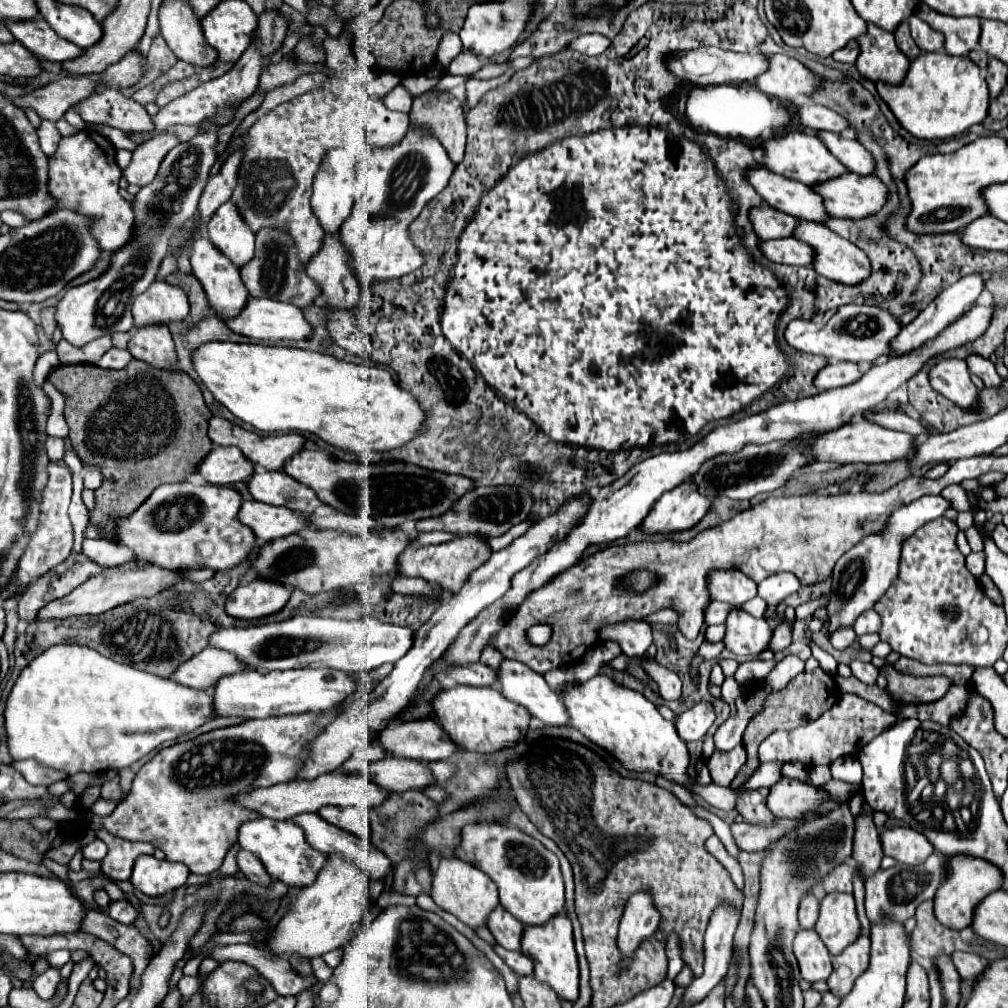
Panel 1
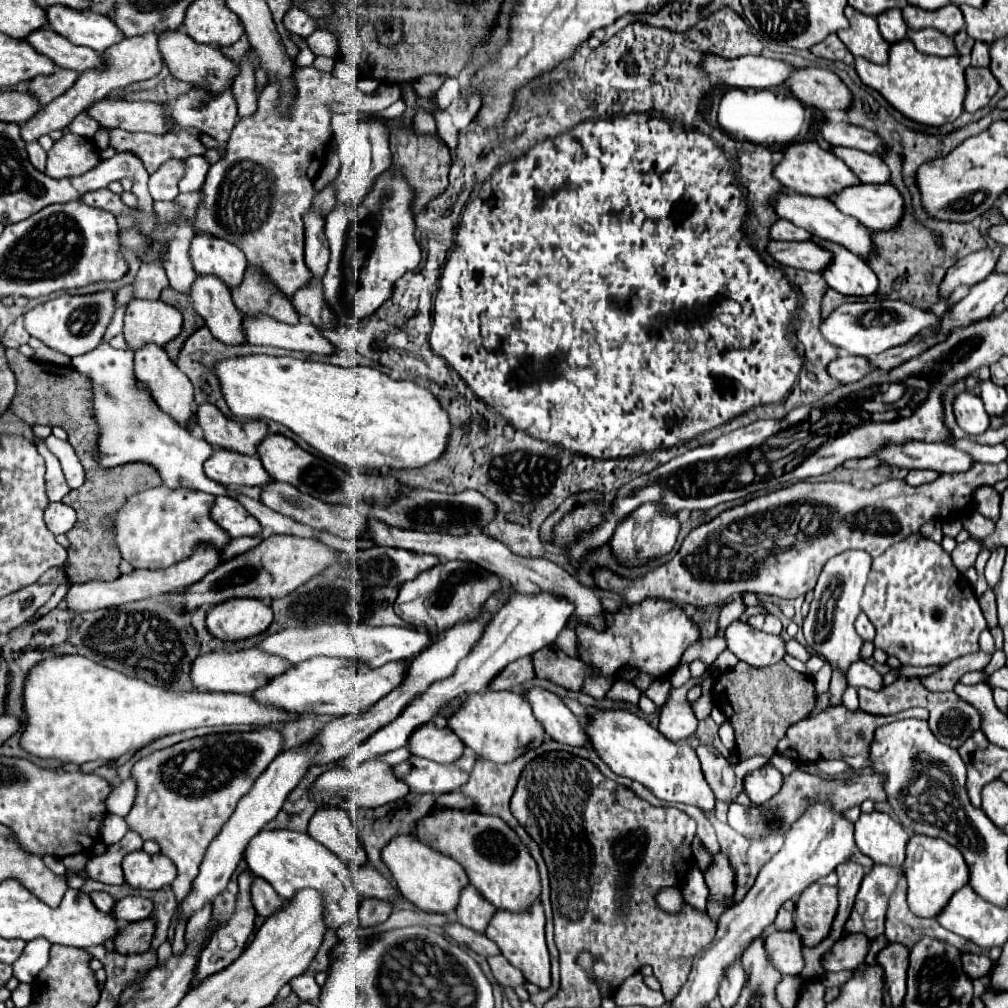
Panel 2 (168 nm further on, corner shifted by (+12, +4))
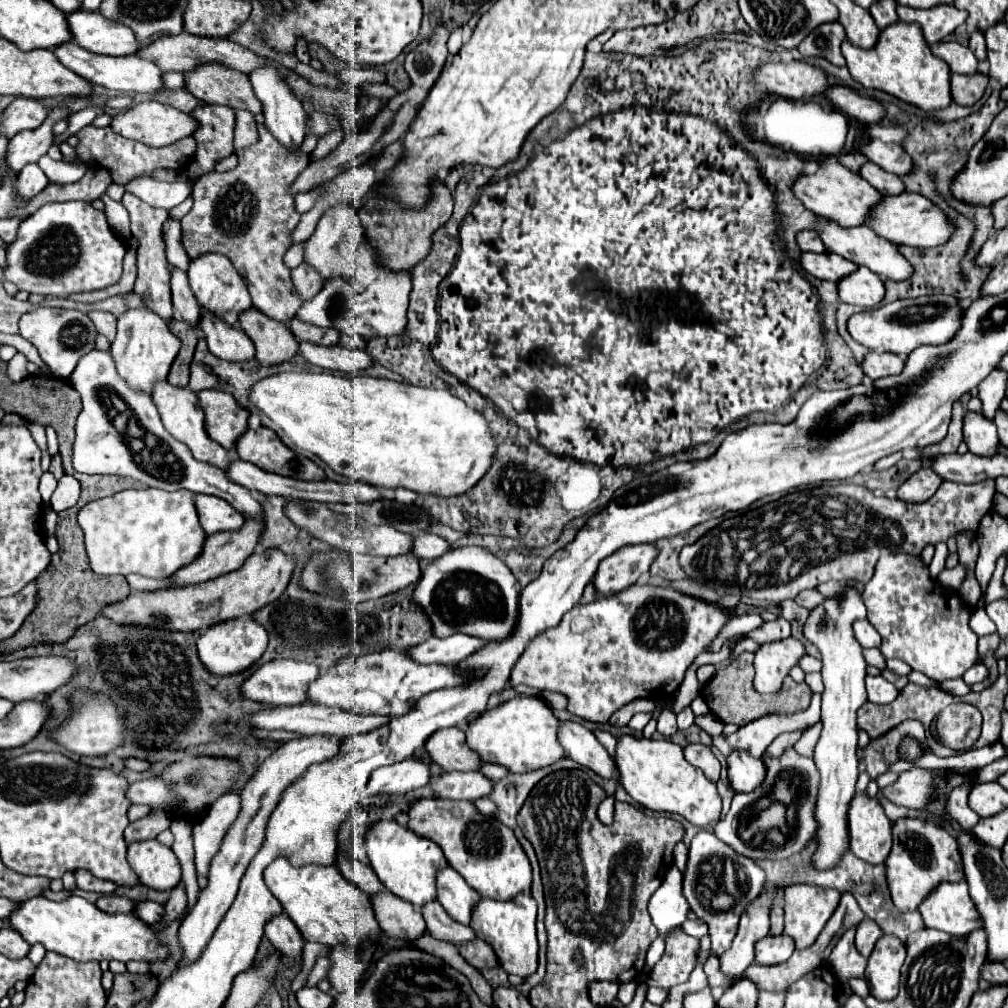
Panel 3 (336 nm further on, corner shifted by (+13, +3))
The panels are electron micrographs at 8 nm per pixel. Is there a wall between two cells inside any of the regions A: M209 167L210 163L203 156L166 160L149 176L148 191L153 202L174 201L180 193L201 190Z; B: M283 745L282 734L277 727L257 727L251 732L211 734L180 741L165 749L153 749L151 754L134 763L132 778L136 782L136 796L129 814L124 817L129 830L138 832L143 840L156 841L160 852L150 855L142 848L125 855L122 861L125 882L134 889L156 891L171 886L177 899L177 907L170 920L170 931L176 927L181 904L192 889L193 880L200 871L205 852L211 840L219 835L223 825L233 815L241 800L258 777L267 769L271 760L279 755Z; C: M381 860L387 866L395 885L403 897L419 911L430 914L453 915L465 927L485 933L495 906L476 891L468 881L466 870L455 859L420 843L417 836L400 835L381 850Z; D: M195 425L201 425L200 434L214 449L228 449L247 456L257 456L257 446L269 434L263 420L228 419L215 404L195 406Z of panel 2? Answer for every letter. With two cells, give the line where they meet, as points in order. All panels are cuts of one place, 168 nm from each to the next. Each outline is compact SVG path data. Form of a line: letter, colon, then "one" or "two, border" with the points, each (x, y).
A: two, border (184, 160), (185, 170), (177, 183), (180, 192)
B: two, border (160, 852), (176, 867), (176, 876), (171, 885)
C: two, border (469, 885), (467, 884), (462, 889), (453, 914)
D: one

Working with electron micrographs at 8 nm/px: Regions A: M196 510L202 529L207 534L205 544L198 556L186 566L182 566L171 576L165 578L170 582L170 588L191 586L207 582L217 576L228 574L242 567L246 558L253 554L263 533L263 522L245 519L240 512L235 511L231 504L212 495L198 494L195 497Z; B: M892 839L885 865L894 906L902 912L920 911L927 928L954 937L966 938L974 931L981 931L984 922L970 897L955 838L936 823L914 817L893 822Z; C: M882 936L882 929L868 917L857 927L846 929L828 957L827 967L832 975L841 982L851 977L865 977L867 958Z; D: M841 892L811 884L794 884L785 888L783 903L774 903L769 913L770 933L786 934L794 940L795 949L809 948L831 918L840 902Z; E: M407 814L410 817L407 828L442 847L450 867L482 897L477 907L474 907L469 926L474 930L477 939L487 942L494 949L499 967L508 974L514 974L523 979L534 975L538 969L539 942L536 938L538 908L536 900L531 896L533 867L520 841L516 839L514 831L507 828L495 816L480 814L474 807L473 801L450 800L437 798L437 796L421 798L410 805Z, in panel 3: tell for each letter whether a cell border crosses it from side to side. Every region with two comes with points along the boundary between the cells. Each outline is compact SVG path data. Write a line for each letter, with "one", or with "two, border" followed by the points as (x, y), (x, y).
A: two, border (245, 519), (244, 523), (236, 531), (220, 531), (207, 535)
B: two, border (964, 879), (960, 879), (957, 882), (942, 883), (917, 908), (918, 910)
C: two, border (857, 927), (854, 932), (854, 947), (866, 959)
D: two, border (782, 904), (784, 912), (783, 933)
E: two, border (530, 893), (521, 893), (507, 902), (497, 902), (491, 898), (482, 899)

